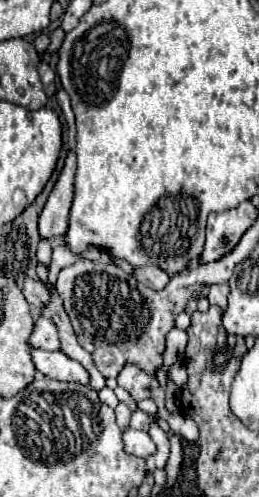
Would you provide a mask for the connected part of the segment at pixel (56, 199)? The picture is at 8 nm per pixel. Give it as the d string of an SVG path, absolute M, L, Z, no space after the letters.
M70 152L64 164L64 170L40 214L40 238L64 238L68 230L68 212L74 200L74 172L76 172L76 156Z

